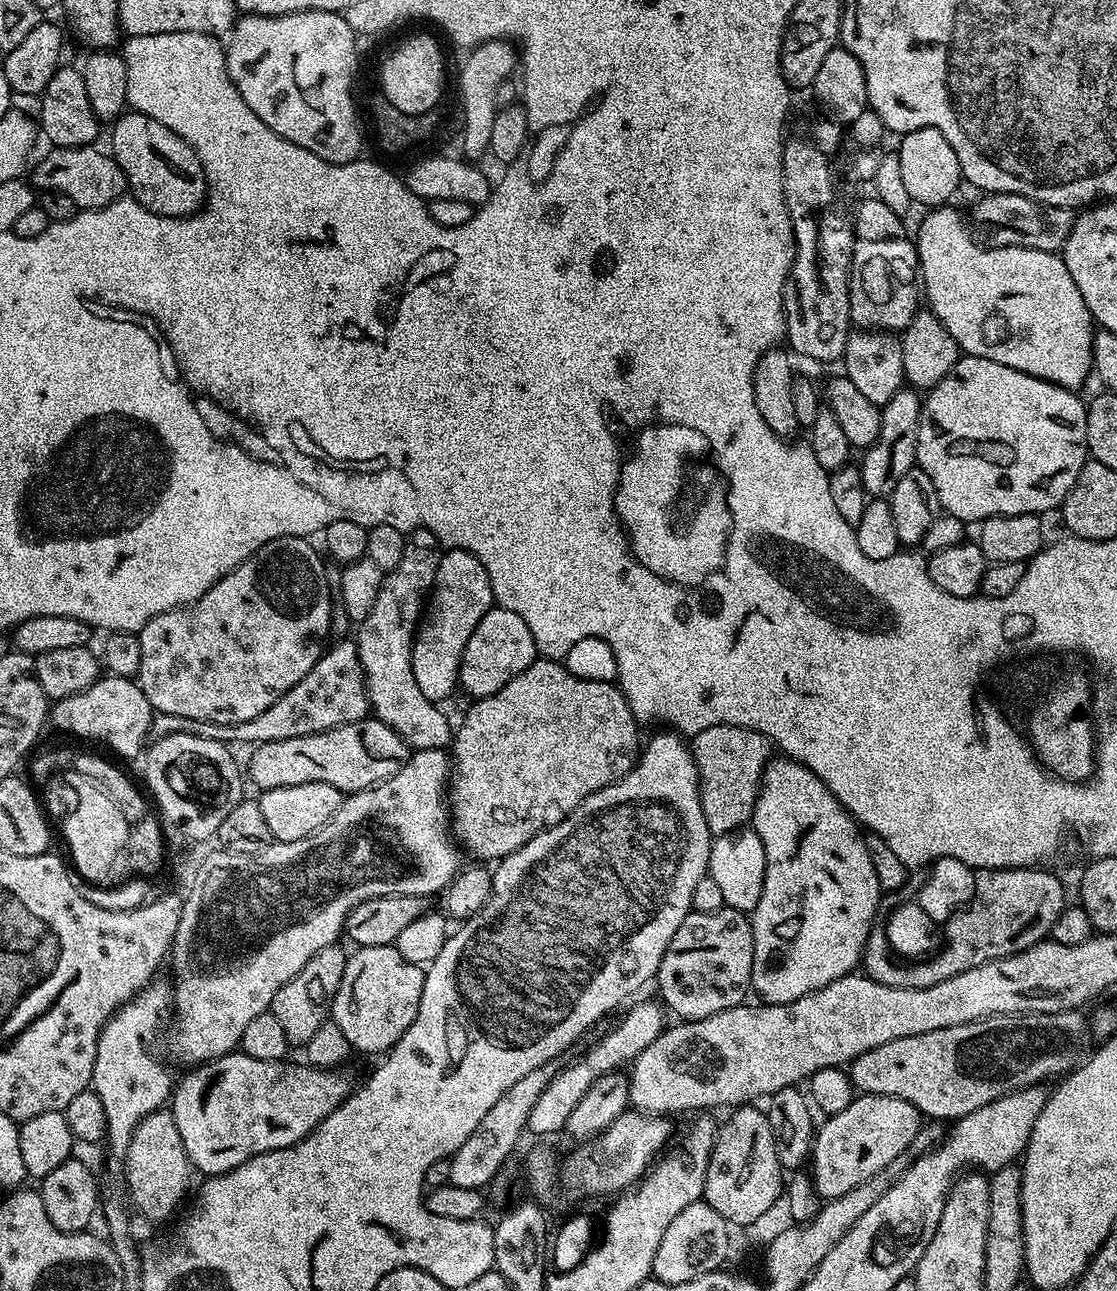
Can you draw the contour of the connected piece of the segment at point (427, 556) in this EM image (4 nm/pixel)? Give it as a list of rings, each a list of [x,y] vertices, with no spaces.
[[[405,547],[402,562],[398,562],[398,566],[394,566],[394,570],[385,575],[370,614],[364,620],[359,621],[360,637],[356,636],[354,640],[363,668],[364,686],[371,715],[386,726],[393,728],[405,744],[416,750],[422,748],[447,749],[454,735],[453,725],[448,725],[448,720],[444,717],[443,710],[440,709],[443,707],[437,701],[426,698],[426,694],[422,694],[412,669],[412,642],[422,619],[426,601],[432,591],[432,583],[436,577],[439,561],[440,556],[432,553],[428,548]]]

